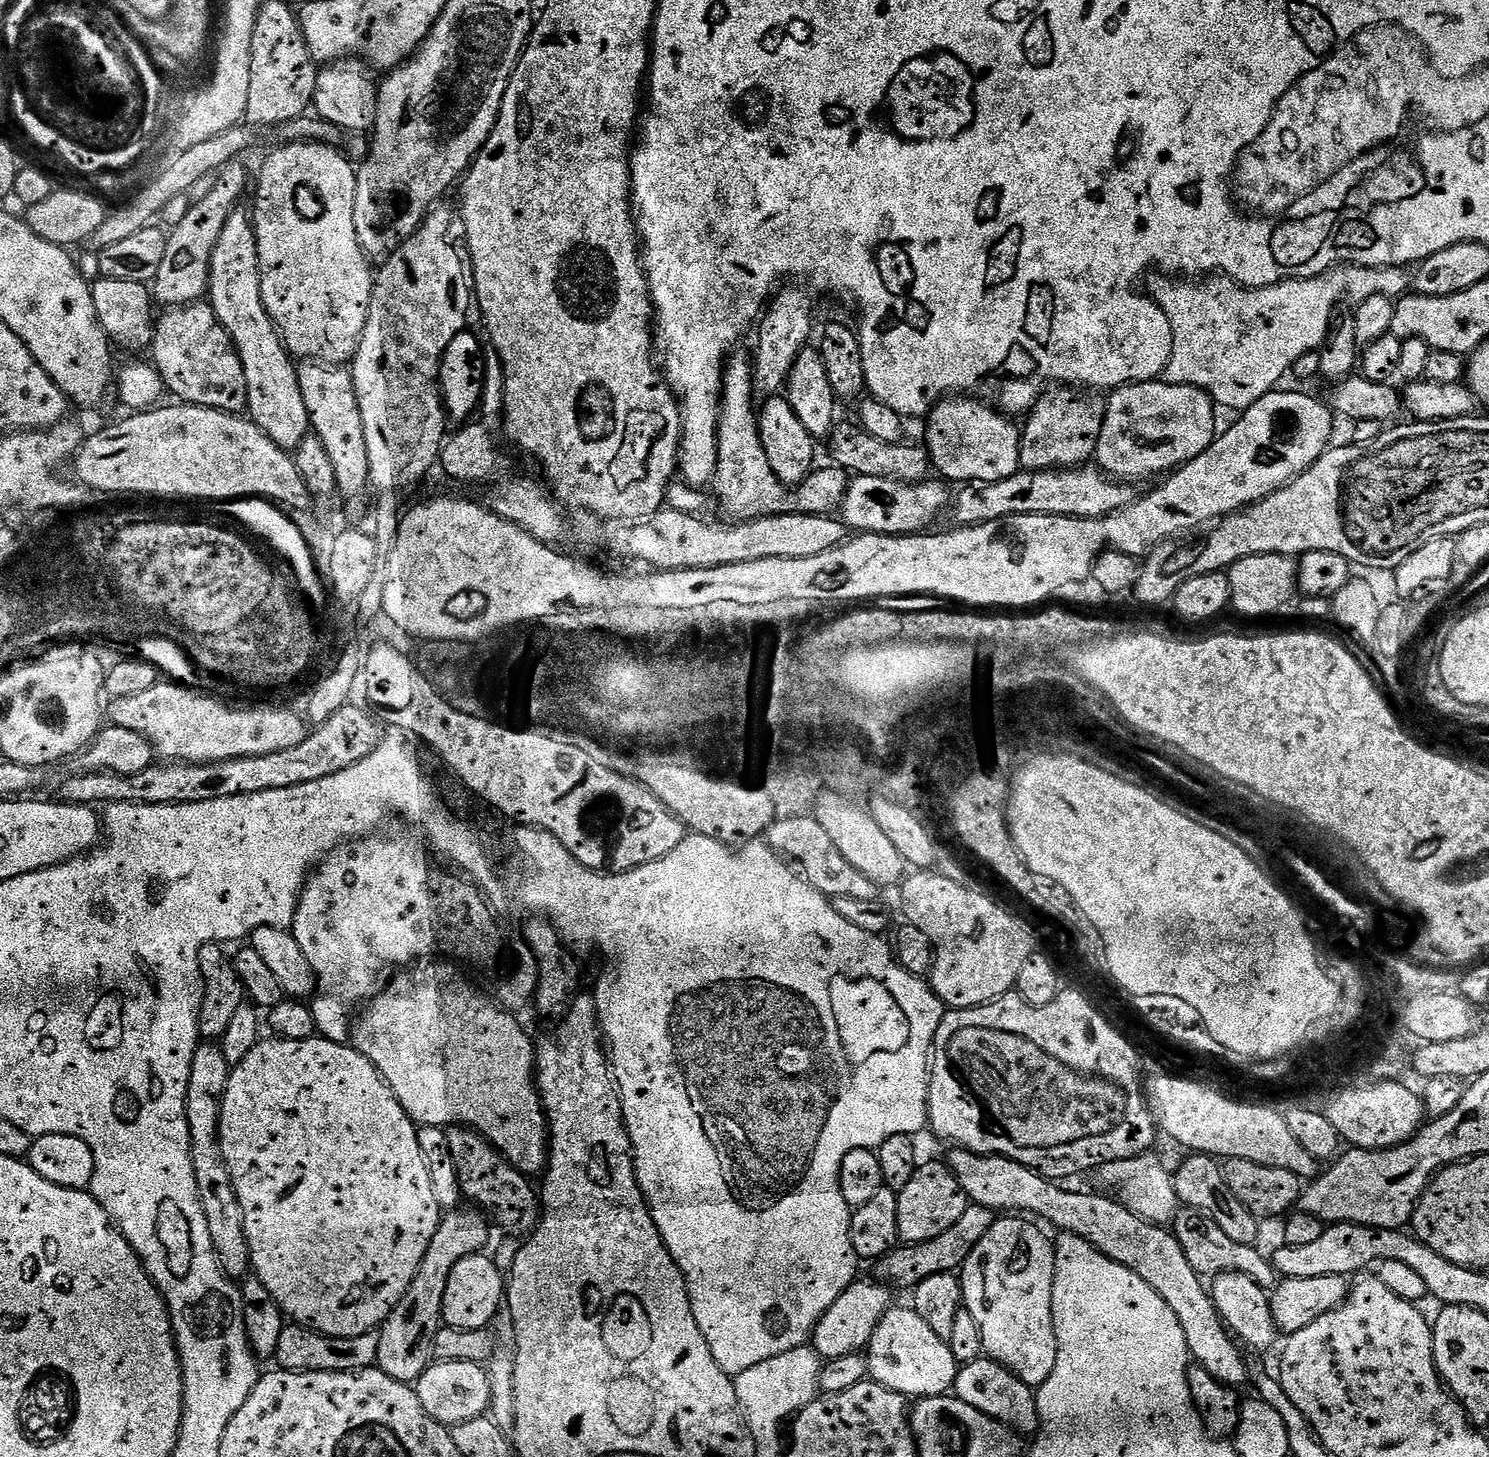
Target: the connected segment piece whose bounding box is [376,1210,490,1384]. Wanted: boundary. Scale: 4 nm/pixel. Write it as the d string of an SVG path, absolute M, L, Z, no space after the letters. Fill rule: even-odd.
M479 1210L464 1211L449 1211L441 1219L430 1242L430 1250L426 1250L426 1258L422 1258L418 1274L414 1274L414 1282L410 1282L406 1294L400 1299L398 1306L394 1306L394 1310L379 1329L376 1364L381 1372L403 1384L412 1384L419 1380L429 1364L433 1363L434 1338L442 1327L444 1295L450 1270L454 1270L454 1266L458 1266L462 1258L477 1255L483 1249L480 1247L488 1240L490 1224L485 1213Z

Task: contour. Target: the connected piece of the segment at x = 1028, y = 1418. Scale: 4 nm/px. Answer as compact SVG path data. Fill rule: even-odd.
M981 1358L963 1365L956 1373L954 1394L962 1402L974 1406L974 1410L982 1410L982 1414L999 1424L1007 1424L1017 1434L1035 1434L1040 1428L1036 1392L996 1360Z

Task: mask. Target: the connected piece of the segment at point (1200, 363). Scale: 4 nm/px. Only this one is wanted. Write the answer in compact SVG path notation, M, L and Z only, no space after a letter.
M1337 264L1321 276L1311 276L1305 280L1281 280L1279 284L1265 288L1245 288L1223 274L1212 274L1199 282L1169 278L1164 274L1153 276L1156 277L1146 287L1147 295L1167 314L1172 327L1172 353L1170 362L1164 367L1164 383L1201 388L1221 409L1236 408L1237 413L1245 412L1254 406L1254 402L1258 402L1258 398L1273 391L1279 385L1276 383L1291 373L1301 356L1319 349L1328 337L1329 323L1337 311L1336 304L1348 299L1353 300L1353 305L1359 306L1366 302L1366 298L1374 298L1374 294L1399 298L1412 287L1412 276L1404 266L1358 268L1355 264Z

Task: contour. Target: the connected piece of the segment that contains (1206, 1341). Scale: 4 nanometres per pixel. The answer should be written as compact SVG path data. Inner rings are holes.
M953 1147L946 1163L958 1178L971 1203L986 1206L997 1214L1027 1214L1049 1220L1060 1232L1069 1232L1098 1249L1103 1256L1134 1270L1178 1318L1182 1334L1186 1334L1189 1357L1206 1374L1229 1386L1241 1386L1248 1380L1245 1353L1237 1343L1212 1301L1205 1281L1190 1266L1175 1231L1163 1224L1154 1224L1134 1214L1119 1199L1099 1196L1096 1192L1071 1192L1055 1180L1049 1180L1032 1168L1005 1156L979 1156L965 1148ZM1024 1212L1029 1212L1024 1213ZM1241 1352L1241 1353L1240 1353Z

